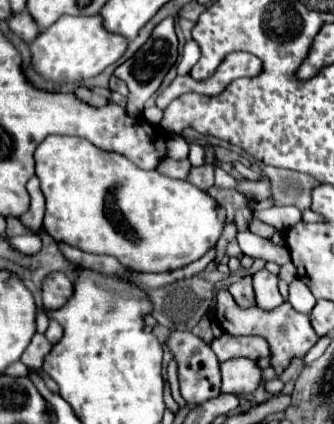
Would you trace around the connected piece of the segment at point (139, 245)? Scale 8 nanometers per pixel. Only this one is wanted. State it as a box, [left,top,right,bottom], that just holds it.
[35,135,225,273]

